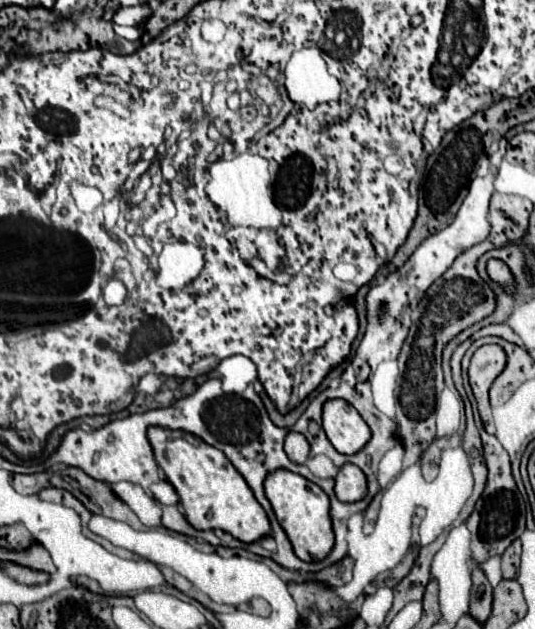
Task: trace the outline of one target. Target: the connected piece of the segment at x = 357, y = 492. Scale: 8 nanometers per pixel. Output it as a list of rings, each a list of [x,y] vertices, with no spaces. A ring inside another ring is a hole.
[[[350,463],[346,467],[340,467],[336,475],[336,485],[338,485],[336,497],[344,503],[354,503],[364,499],[368,491],[366,475],[362,475],[362,471]]]

